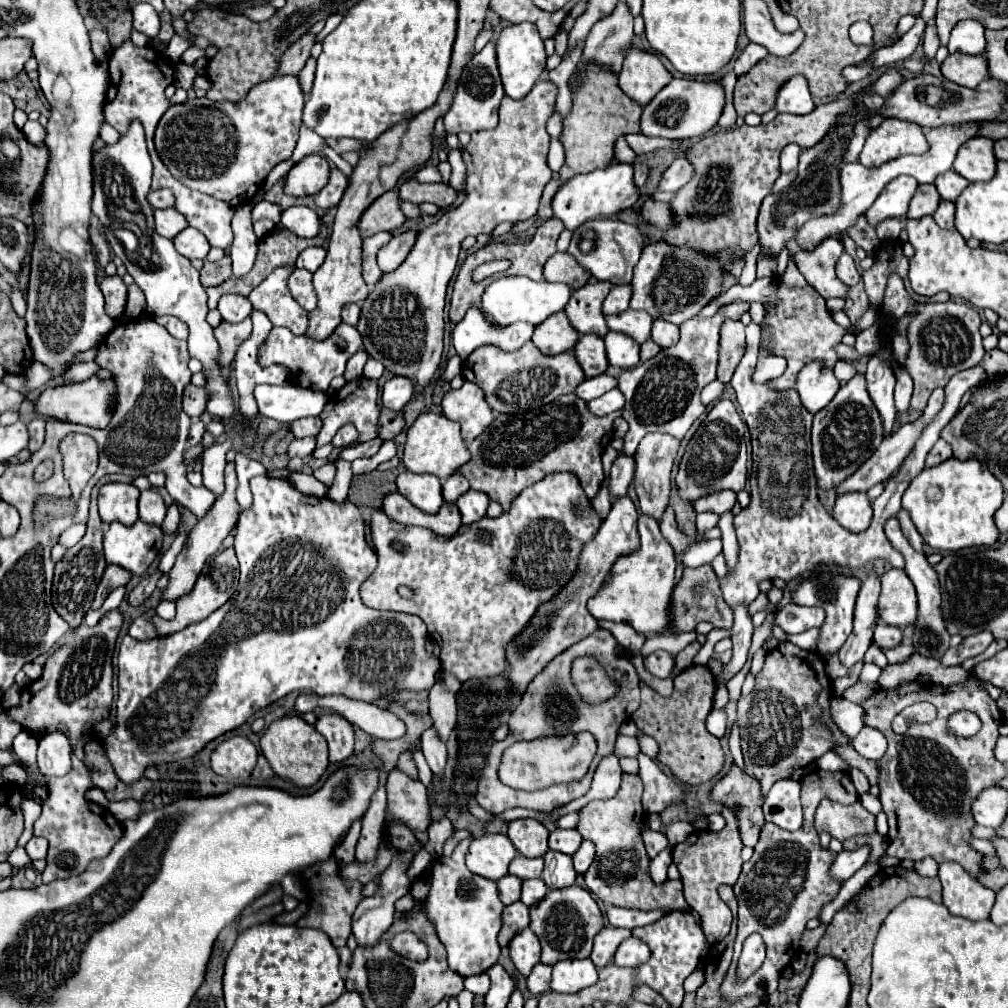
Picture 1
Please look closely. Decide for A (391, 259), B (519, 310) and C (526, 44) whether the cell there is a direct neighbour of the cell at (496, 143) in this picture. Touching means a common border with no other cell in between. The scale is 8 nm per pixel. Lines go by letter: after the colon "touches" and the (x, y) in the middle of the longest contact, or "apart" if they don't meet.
A: touches (405, 258)
B: apart
C: touches (524, 95)

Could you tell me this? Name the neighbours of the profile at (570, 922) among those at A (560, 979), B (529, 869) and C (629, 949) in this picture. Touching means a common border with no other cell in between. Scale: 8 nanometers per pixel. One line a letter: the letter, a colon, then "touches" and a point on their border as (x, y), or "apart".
A: touches (570, 958)
B: apart
C: apart

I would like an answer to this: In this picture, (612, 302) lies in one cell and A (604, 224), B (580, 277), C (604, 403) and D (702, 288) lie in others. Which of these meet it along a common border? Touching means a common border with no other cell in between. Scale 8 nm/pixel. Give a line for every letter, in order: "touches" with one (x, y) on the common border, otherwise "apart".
A: touches (621, 284)
B: apart
C: apart
D: touches (631, 295)

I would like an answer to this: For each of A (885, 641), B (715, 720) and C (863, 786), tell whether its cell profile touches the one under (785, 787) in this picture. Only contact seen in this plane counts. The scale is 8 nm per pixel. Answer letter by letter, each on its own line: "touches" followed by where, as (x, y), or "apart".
A: apart
B: apart
C: apart

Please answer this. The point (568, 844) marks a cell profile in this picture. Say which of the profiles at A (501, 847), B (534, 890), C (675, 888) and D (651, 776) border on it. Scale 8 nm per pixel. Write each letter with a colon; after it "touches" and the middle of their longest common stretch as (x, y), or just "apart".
A: apart
B: apart
C: touches (579, 833)
D: apart

